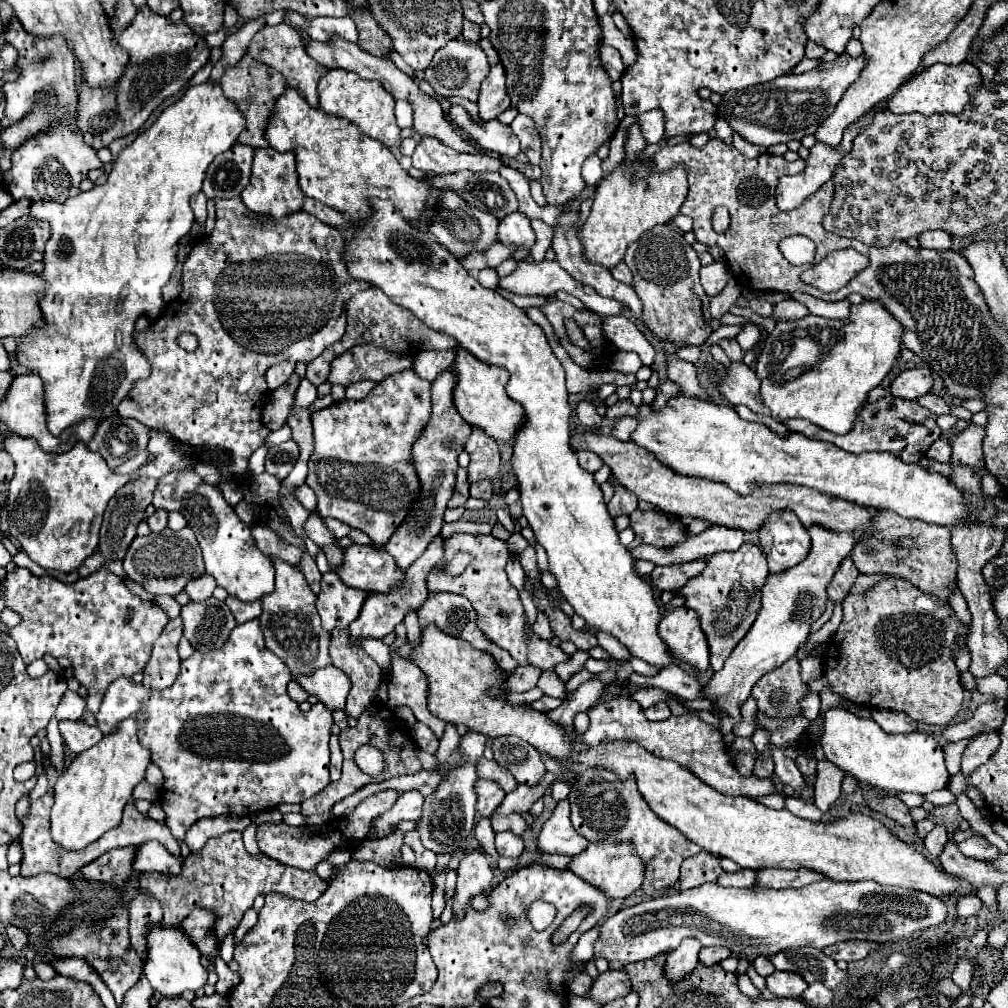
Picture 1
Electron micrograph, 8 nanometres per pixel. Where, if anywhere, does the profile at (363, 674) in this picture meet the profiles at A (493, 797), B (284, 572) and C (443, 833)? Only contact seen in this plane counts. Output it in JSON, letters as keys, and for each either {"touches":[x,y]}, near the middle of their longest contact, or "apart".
{"A":"apart","B":{"touches":[328,649]},"C":"apart"}

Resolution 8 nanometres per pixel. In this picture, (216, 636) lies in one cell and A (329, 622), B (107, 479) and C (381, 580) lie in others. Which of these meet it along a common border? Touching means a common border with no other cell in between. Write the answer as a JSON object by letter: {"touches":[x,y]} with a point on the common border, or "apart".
{"A":"apart","B":"apart","C":"apart"}

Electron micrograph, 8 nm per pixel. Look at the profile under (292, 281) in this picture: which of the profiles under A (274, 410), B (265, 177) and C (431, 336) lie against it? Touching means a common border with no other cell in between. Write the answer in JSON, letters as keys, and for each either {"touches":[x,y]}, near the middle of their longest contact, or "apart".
{"A":{"touches":[261,413]},"B":{"touches":[263,213]},"C":{"touches":[345,324]}}

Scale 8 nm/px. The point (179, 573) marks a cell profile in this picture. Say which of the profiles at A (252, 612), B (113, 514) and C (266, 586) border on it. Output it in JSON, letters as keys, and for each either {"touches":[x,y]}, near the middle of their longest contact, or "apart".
{"A":"apart","B":{"touches":[128,548]},"C":{"touches":[198,545]}}

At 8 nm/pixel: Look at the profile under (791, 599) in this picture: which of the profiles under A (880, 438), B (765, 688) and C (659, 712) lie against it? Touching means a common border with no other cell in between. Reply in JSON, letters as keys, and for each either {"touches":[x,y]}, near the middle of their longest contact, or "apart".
{"A":"apart","B":{"touches":[770,671]},"C":"apart"}

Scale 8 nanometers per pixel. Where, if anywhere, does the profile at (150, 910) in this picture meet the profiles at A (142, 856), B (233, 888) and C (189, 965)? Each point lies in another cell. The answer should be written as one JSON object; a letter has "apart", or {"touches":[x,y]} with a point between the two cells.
{"A":"apart","B":{"touches":[154,899]},"C":{"touches":[147,934]}}

